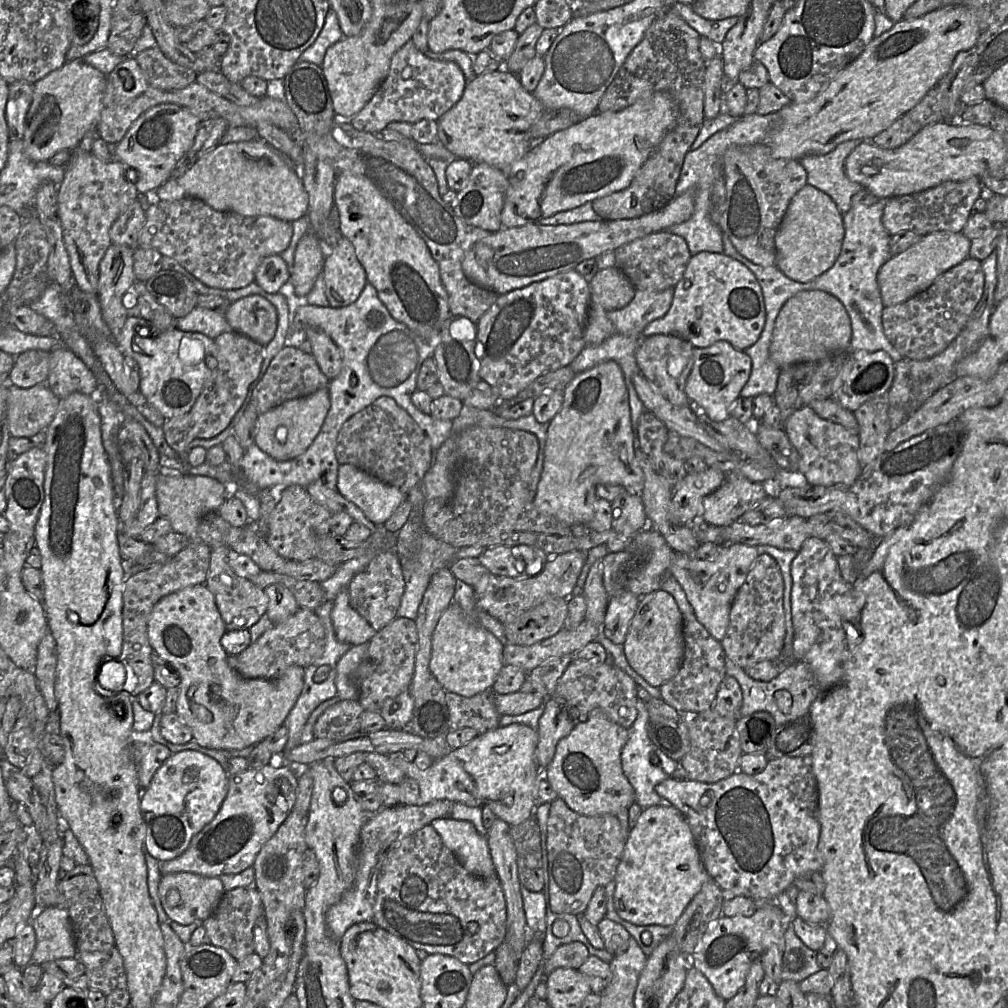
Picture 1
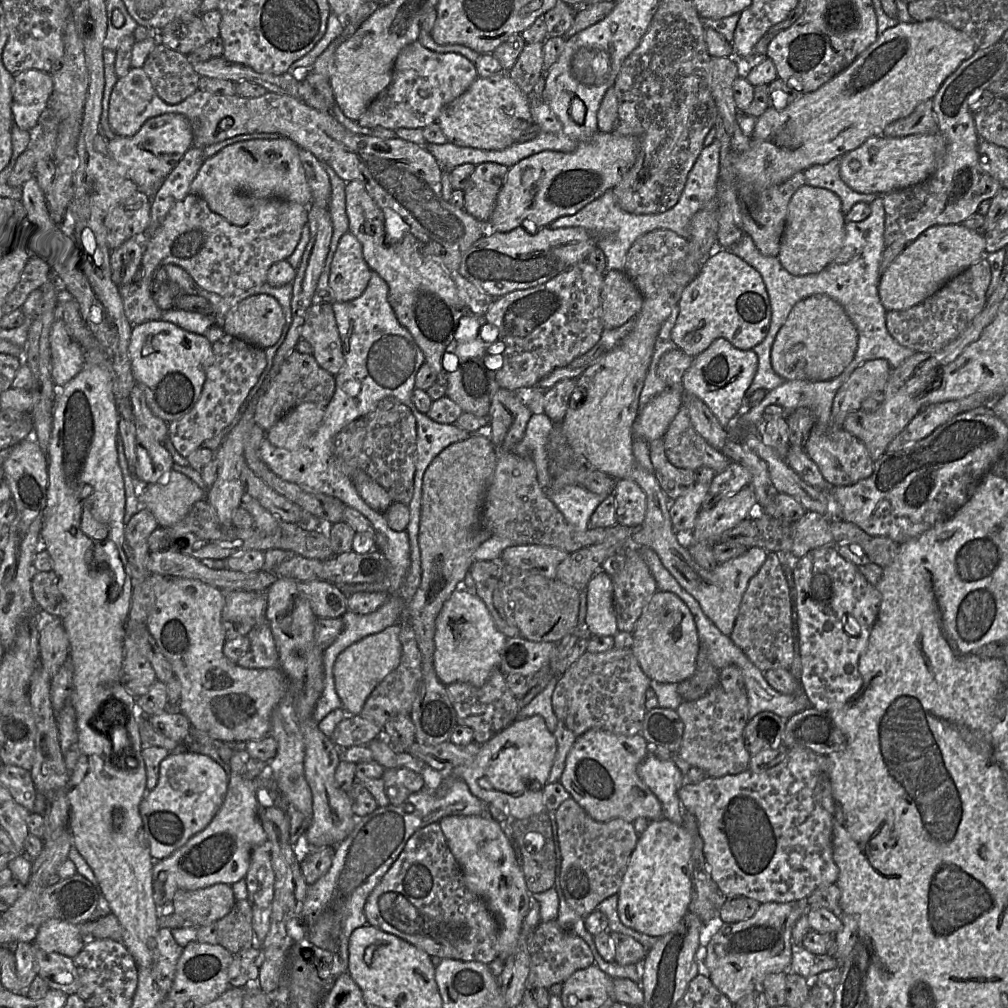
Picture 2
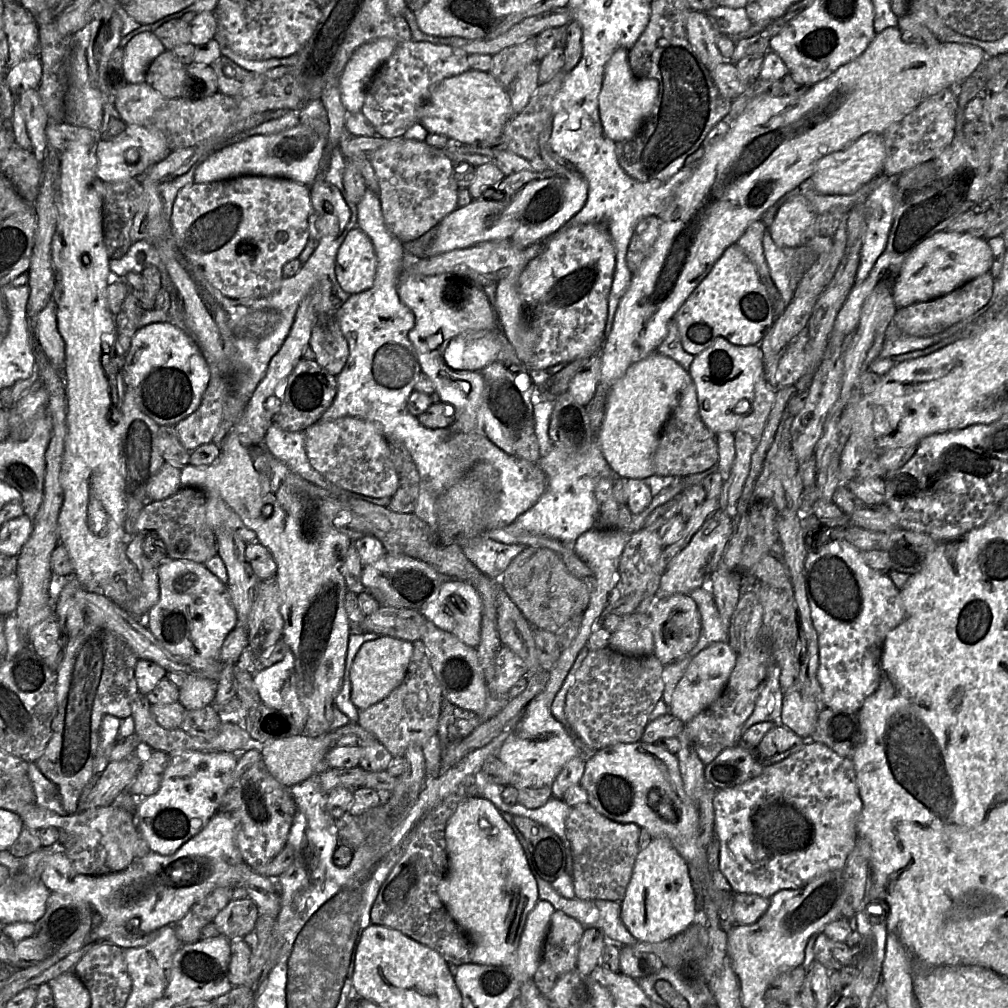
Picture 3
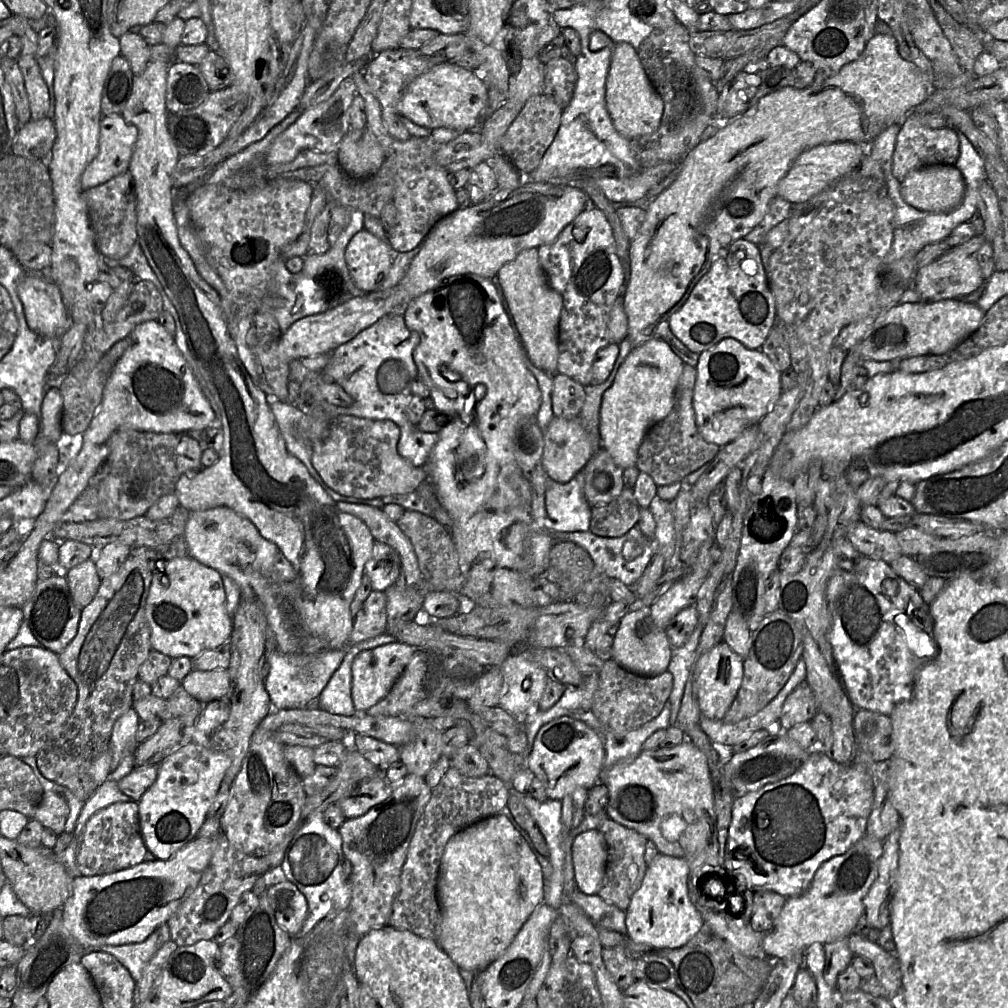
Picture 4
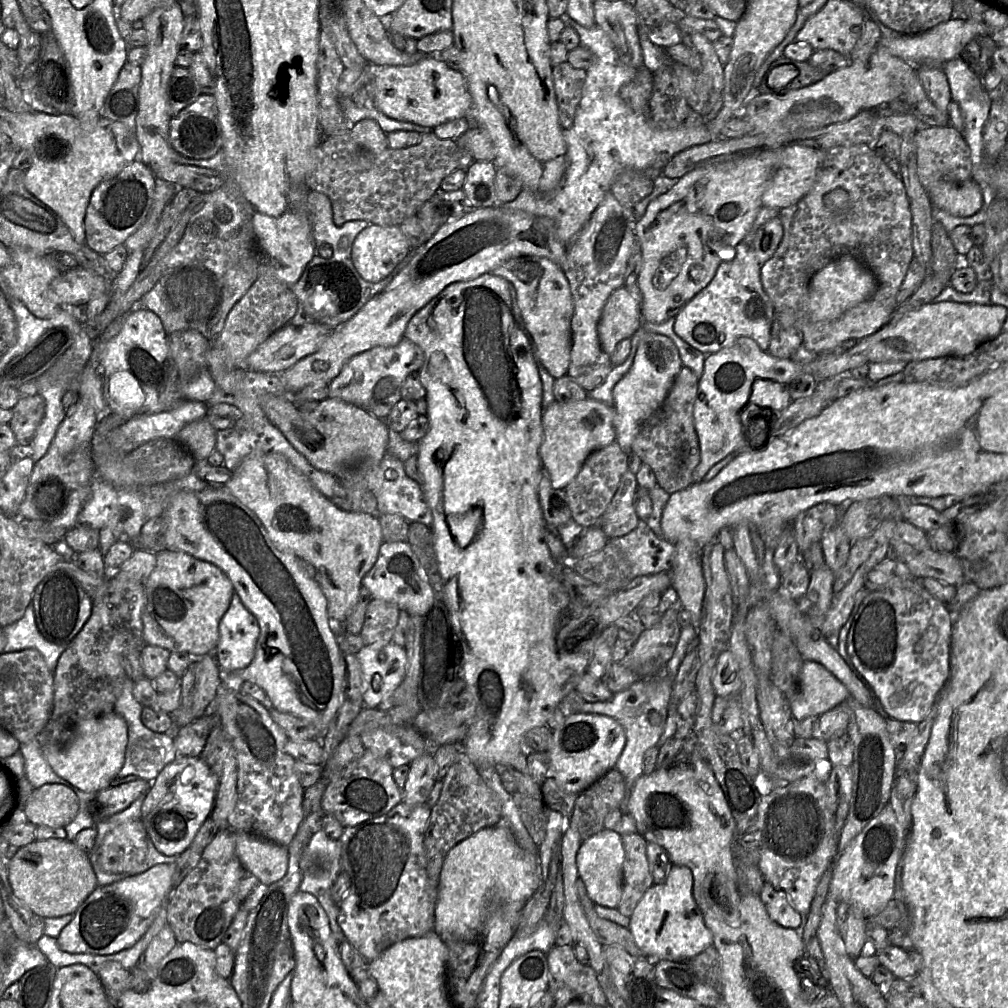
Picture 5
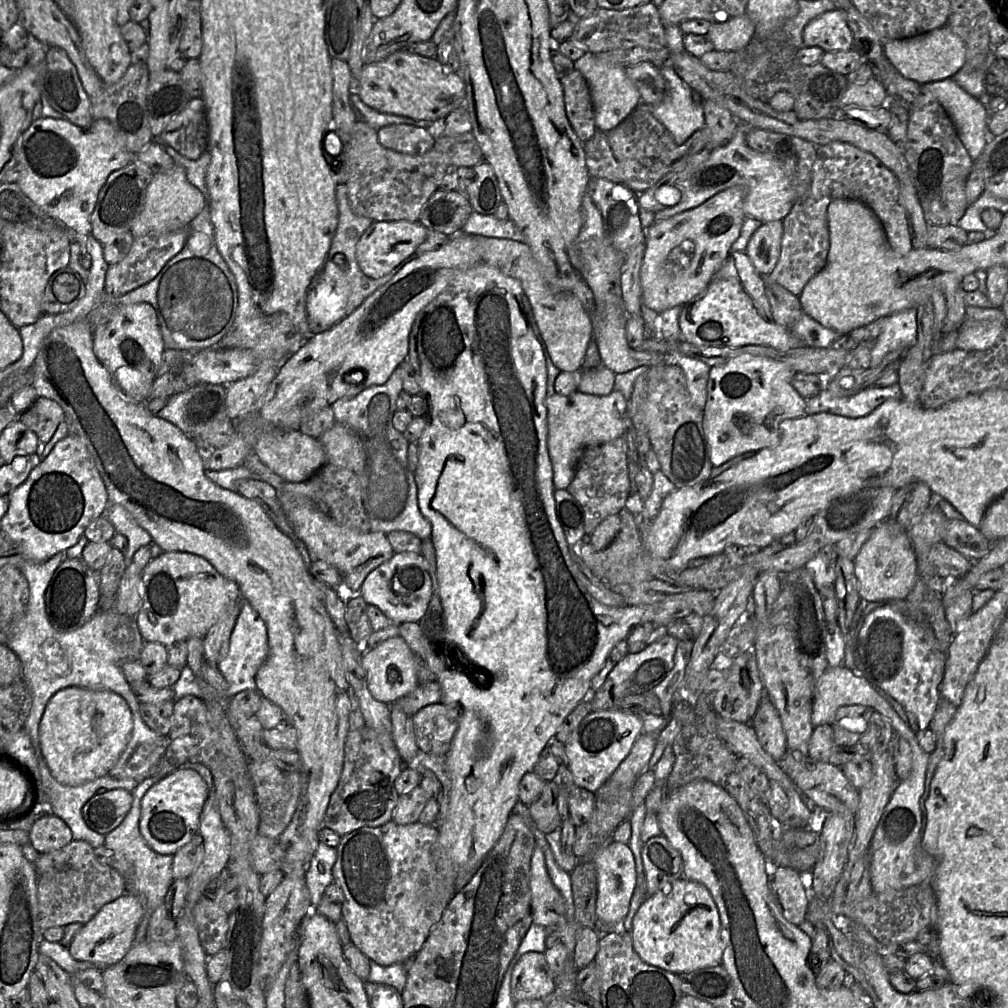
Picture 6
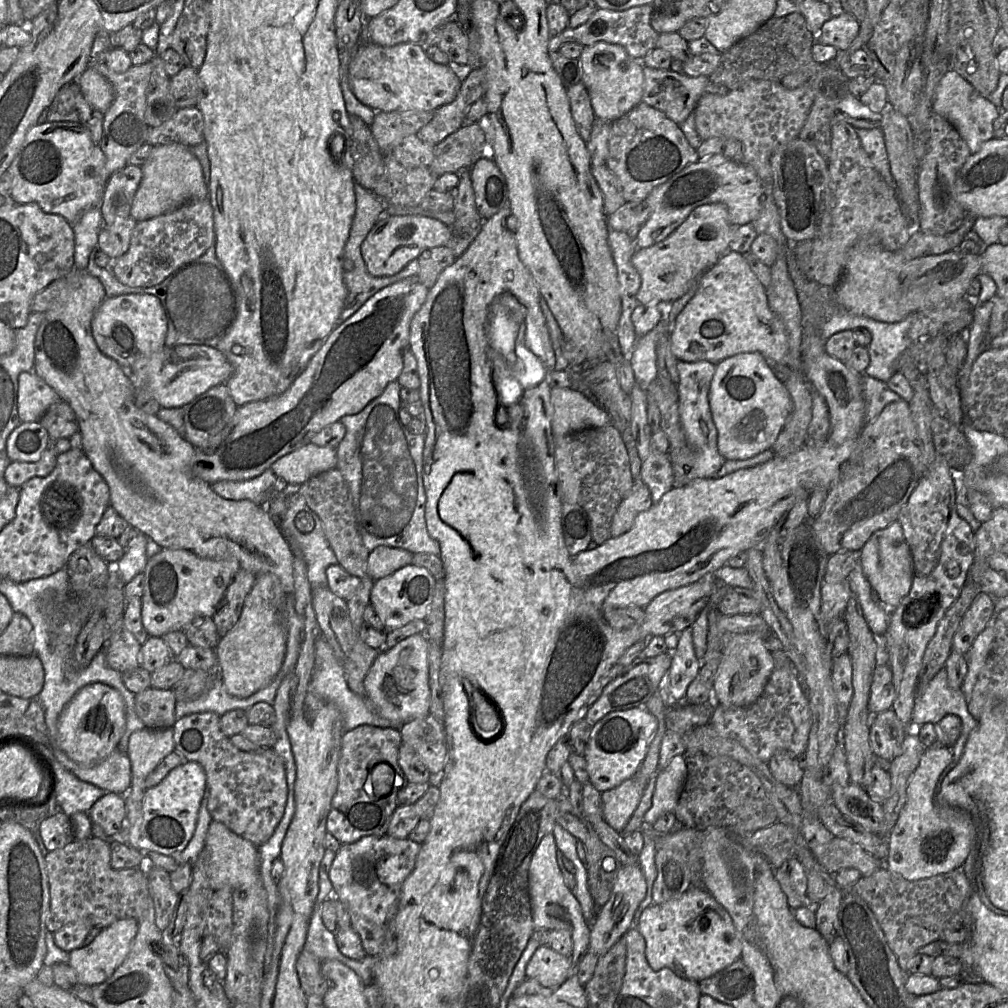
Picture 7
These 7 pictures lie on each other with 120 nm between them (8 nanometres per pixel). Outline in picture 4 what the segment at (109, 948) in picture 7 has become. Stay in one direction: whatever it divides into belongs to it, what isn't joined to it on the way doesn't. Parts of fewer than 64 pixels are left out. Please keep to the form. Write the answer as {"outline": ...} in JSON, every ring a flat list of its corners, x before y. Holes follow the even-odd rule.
{"outline":[[196,836,167,859,143,861,114,873,73,876,72,893,62,907,69,937,85,948,139,943,167,923,198,885,217,847,217,837]]}

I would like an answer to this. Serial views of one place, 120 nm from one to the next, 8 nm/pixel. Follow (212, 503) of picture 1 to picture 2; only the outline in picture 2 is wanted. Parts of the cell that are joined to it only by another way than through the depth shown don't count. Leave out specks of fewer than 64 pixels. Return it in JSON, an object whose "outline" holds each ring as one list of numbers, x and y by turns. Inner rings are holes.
{"outline":[[175,470,154,484,147,485,140,503,156,518,158,525,170,527,182,520,192,506,206,498,207,490]]}

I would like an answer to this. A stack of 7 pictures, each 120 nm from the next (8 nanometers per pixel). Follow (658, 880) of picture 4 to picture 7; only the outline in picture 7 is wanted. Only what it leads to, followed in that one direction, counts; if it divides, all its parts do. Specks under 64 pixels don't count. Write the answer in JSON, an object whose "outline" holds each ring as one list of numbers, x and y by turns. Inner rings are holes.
{"outline":[[692,885,676,899,648,906,639,918,637,930,645,940,645,955,652,970,668,968,679,978,697,983,739,960,742,952,730,915,701,886]]}

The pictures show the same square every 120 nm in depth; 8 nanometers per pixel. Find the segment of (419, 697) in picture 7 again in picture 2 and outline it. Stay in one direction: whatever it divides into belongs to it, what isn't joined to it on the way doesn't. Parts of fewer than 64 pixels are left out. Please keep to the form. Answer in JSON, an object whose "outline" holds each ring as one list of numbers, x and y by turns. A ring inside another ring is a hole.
{"outline":[[393,625,369,635,350,645,337,658,334,665,335,689,348,714,361,715,364,704,375,687,399,665,401,643,398,632,399,626]]}

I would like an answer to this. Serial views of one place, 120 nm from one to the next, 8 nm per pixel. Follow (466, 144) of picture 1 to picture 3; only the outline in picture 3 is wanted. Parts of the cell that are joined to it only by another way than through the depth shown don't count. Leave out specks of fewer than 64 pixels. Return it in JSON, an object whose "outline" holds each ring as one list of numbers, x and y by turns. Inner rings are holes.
{"outline":[[468,70,437,84,418,109,418,122,428,132,442,134,451,142,478,144,502,137,506,124,513,117,507,88,490,72]]}

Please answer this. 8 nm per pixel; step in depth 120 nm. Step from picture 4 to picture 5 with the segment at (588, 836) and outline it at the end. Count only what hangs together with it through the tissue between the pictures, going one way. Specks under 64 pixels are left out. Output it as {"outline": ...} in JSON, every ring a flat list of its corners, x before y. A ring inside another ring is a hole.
{"outline":[[604,829,581,843,576,857,578,873,594,904,617,909,623,893,624,860,621,834,616,831]]}

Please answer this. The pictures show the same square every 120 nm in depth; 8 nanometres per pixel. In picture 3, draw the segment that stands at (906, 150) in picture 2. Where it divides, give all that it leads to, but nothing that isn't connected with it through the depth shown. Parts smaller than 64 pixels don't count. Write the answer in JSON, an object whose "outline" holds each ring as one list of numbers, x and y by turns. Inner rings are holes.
{"outline":[[866,133,847,148,825,155,809,178,815,190,823,195,850,195,884,173,885,139,882,134]]}

